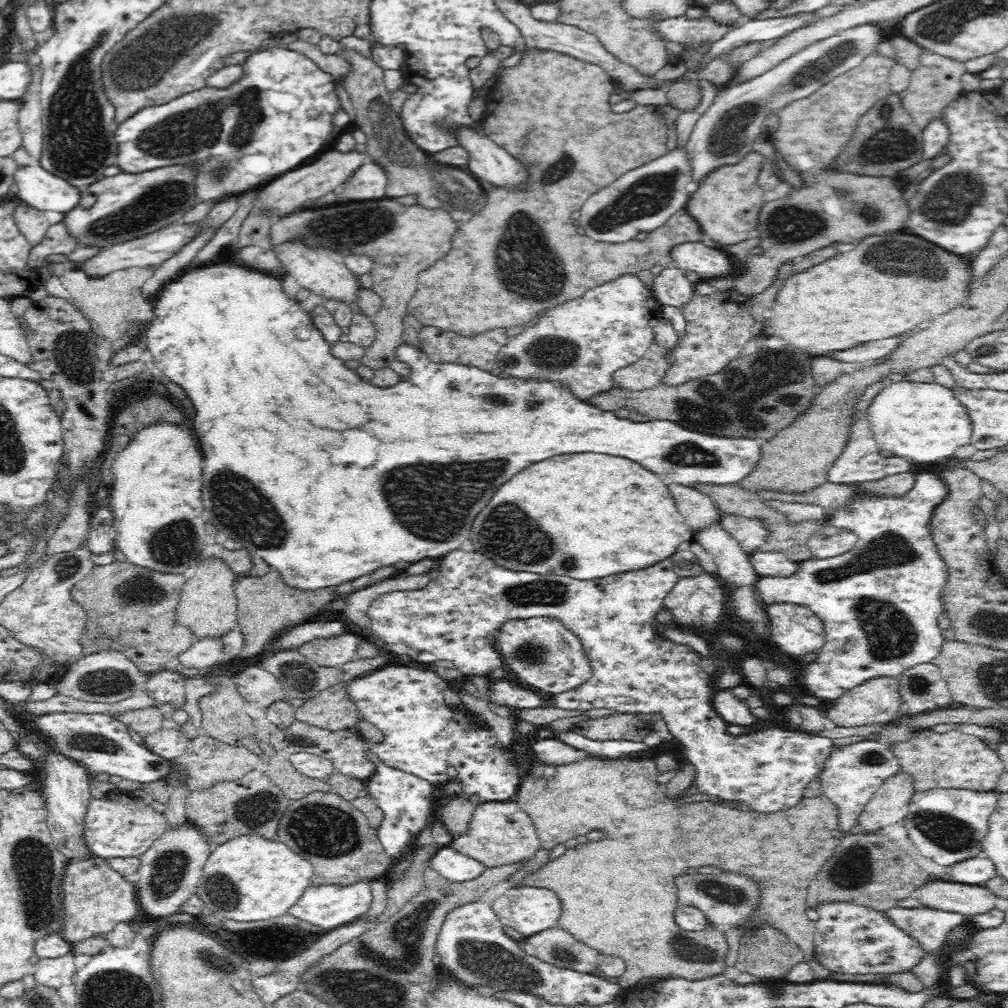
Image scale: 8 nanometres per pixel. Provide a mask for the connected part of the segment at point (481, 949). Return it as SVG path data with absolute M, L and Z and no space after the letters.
M478 899L474 902L464 903L457 906L451 913L447 914L444 924L441 926L439 937L437 938L437 954L442 959L442 967L447 971L454 972L456 979L460 978L464 982L476 984L494 984L497 990L528 990L535 991L536 994L543 995L548 1002L562 1002L570 1004L582 1002L608 1002L614 998L620 989L619 985L588 974L578 973L573 970L560 969L549 966L540 960L536 960L526 952L520 942L514 941L502 930L502 923L498 920L491 904Z

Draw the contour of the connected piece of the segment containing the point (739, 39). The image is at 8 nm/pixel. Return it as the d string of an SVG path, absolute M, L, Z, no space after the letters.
M798 13L784 18L767 18L764 20L749 20L740 26L729 30L720 40L713 41L705 60L708 61L722 52L730 52L737 46L748 42L770 40L782 37L802 24L816 17L812 13Z

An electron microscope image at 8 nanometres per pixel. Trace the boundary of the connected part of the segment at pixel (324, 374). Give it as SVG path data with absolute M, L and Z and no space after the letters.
M220 260L220 262L210 262L210 264L204 264L204 266L188 268L184 274L180 274L180 276L178 276L178 278L174 278L174 280L170 280L170 282L168 282L168 284L166 284L166 286L164 286L158 294L156 294L156 298L154 298L154 302L152 302L152 304L154 304L154 308L152 308L154 318L152 318L152 320L150 320L150 322L143 327L142 335L144 341L146 342L148 353L153 356L153 363L155 364L157 370L162 372L162 376L170 379L174 384L180 386L180 390L184 390L184 392L186 392L186 396L190 398L190 402L192 402L192 406L194 406L192 428L194 428L194 436L196 436L198 446L200 446L200 452L202 452L202 476L200 476L200 480L202 480L204 520L212 522L217 532L224 532L230 540L238 542L240 548L246 549L250 554L260 557L262 560L266 561L273 570L276 570L281 574L281 578L286 584L291 585L292 587L297 587L301 590L339 585L342 584L342 582L352 580L352 578L358 578L358 576L362 576L362 574L366 574L366 572L372 572L372 570L376 570L376 568L380 568L380 566L392 566L392 564L398 564L398 562L404 562L406 567L408 567L411 563L418 562L418 560L422 560L424 558L436 560L444 557L450 551L458 549L464 540L468 540L468 530L470 530L470 524L472 524L474 516L476 516L476 514L478 514L478 512L480 512L480 510L482 510L482 508L490 502L490 498L492 498L492 494L496 492L496 488L498 488L498 486L502 486L508 478L512 478L514 474L518 474L520 470L524 470L528 464L540 462L540 460L544 460L544 458L552 458L552 456L556 456L556 454L598 452L598 454L622 456L622 458L628 458L628 460L634 460L634 462L642 464L646 470L652 470L652 472L656 472L656 474L664 476L666 480L668 480L668 478L676 478L676 480L680 480L680 482L672 482L672 484L684 486L689 489L696 489L698 486L704 485L719 487L722 485L736 484L740 480L746 478L746 476L754 470L756 462L758 462L758 458L760 458L761 446L758 446L758 442L756 442L753 438L736 438L735 435L722 436L718 434L708 434L707 432L706 434L702 434L702 432L698 432L698 430L684 428L684 426L680 426L680 424L676 424L676 422L670 422L670 420L646 420L646 422L634 422L634 420L628 420L628 418L618 418L618 416L614 416L612 412L600 410L600 408L596 408L596 406L592 406L592 404L588 404L588 402L584 402L584 400L576 398L576 396L572 394L572 390L570 390L571 387L566 386L564 382L556 382L557 379L532 380L532 378L498 378L498 376L492 376L490 372L480 370L480 367L466 366L464 363L432 362L432 360L424 354L424 351L416 350L404 342L397 347L395 357L398 361L406 362L411 368L410 375L408 375L411 376L408 377L408 381L410 382L404 382L404 378L406 377L401 376L400 382L398 382L396 386L390 386L390 388L378 388L378 386L366 384L364 380L360 380L360 378L358 378L358 374L356 374L355 370L346 368L342 360L334 358L335 355L331 353L332 344L325 340L324 336L322 336L322 332L320 332L320 330L318 330L312 322L313 317L311 314L308 314L304 308L302 308L302 304L300 304L298 300L292 300L292 298L290 298L290 294L282 290L282 280L280 280L276 274L258 272L258 270L254 270L254 268L246 268L246 265L240 266L240 264L232 262L232 260Z

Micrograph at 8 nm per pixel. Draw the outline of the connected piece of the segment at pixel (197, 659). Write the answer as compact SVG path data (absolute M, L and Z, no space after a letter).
M204 636L197 639L178 657L180 667L197 668L201 671L230 660L228 654L224 652L224 644L220 636Z

